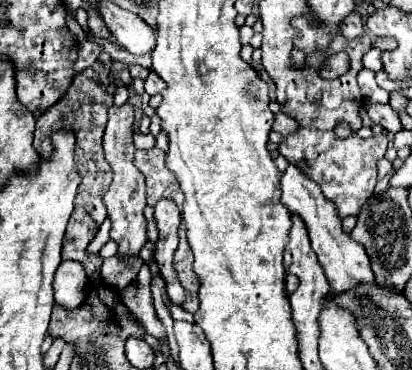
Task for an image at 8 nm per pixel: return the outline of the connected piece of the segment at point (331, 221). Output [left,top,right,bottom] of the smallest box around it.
[280,165,376,295]

